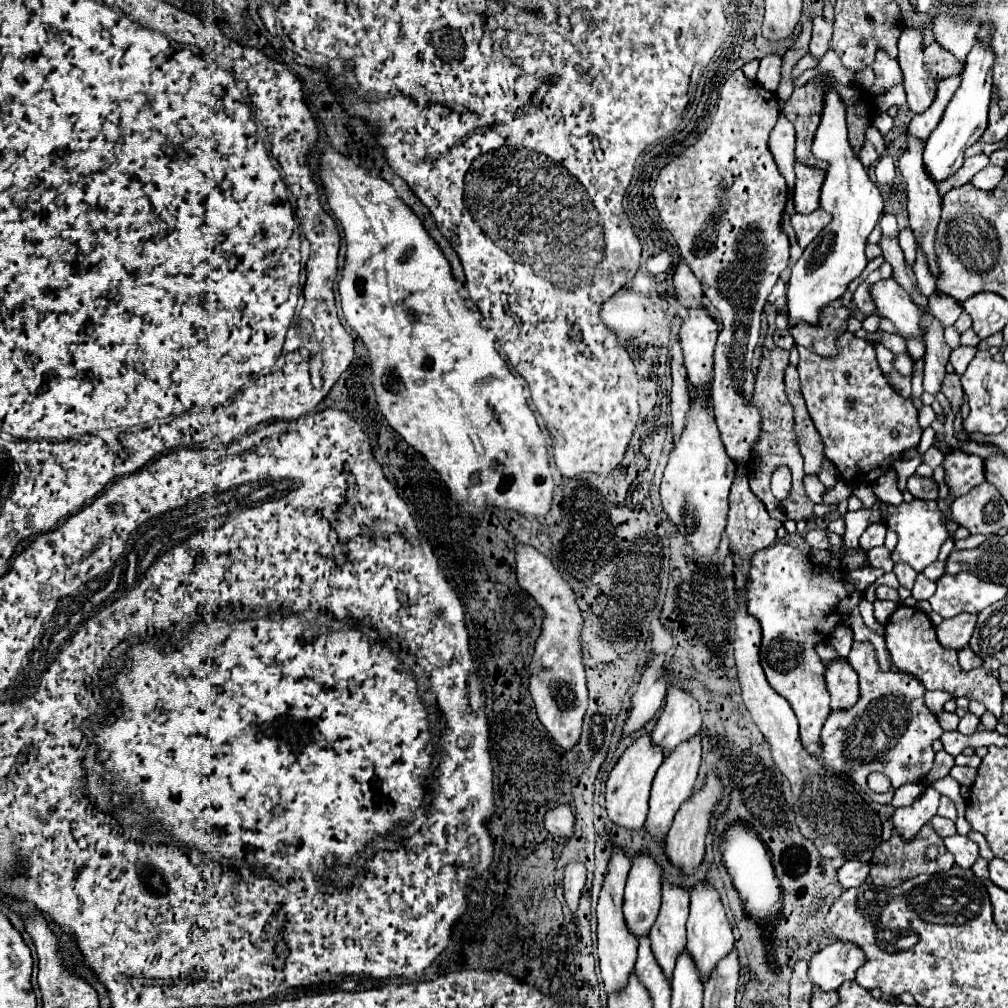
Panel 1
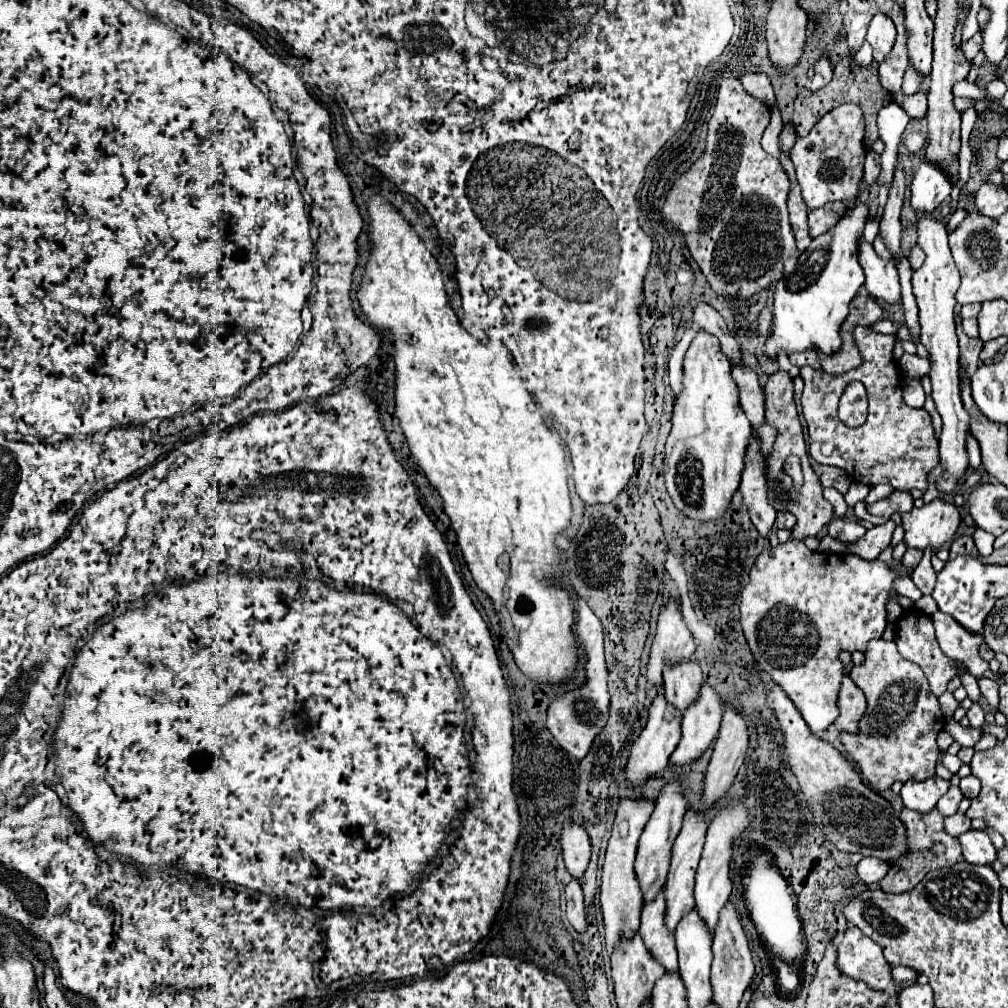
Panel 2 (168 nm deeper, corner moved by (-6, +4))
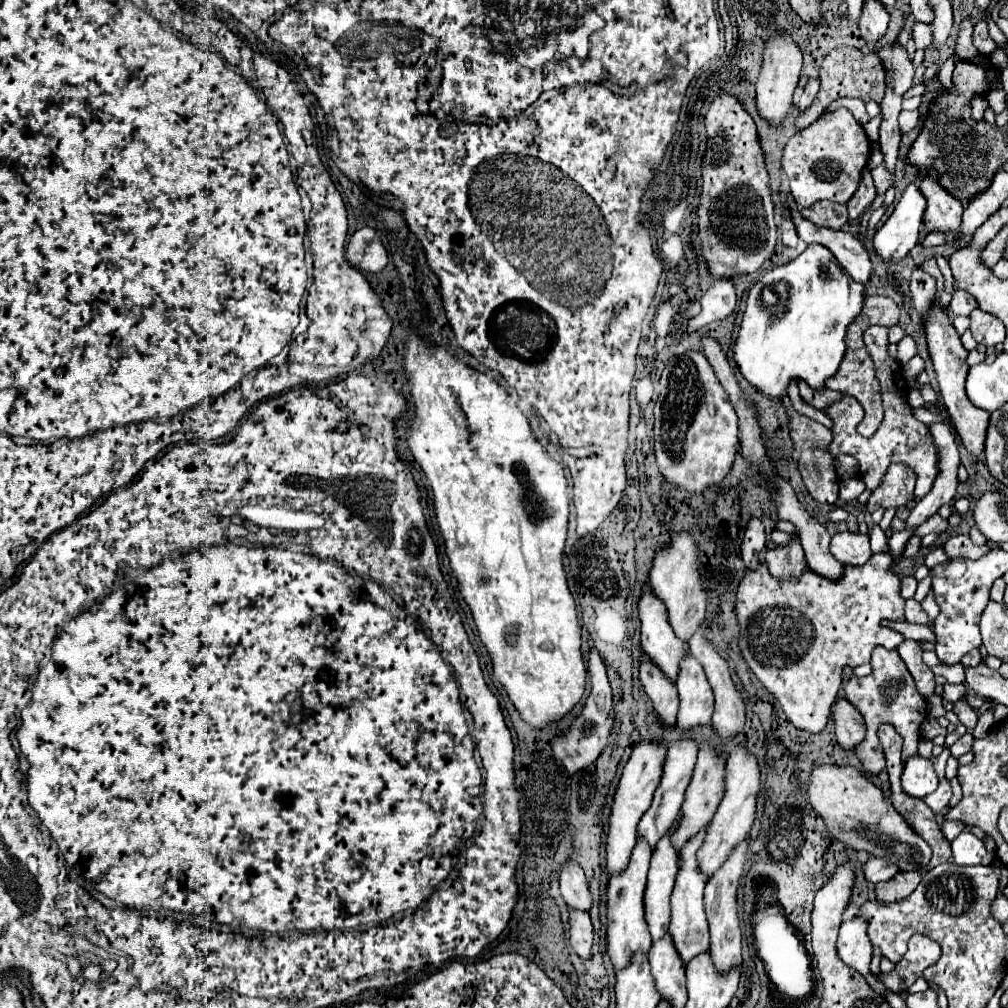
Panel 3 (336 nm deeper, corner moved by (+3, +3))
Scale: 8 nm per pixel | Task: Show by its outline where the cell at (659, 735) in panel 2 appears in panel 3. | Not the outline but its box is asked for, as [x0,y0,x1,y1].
[639,656,679,728]

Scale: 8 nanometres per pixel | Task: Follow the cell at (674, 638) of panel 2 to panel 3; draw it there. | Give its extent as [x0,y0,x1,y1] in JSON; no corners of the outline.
[649,534,705,642]

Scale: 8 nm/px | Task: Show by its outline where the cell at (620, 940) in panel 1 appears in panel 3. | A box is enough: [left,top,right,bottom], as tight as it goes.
[605,742,665,878]

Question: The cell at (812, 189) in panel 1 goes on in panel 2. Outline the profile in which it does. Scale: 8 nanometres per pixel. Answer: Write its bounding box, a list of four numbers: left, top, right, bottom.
[790,103,864,209]

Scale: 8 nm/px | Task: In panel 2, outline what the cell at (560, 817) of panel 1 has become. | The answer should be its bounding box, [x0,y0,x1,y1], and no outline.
[562,823,590,879]

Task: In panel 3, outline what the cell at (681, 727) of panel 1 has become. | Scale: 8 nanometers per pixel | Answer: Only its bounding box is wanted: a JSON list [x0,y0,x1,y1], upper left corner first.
[639,586,689,680]

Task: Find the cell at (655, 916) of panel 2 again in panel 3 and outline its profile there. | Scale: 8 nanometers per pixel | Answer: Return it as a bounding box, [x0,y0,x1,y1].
[645,828,677,940]

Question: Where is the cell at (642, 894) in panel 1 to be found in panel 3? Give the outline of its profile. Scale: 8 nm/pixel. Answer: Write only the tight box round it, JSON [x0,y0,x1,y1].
[637,740,697,850]

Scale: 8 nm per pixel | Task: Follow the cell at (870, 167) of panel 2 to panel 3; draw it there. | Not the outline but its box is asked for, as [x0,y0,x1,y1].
[847,168,875,220]

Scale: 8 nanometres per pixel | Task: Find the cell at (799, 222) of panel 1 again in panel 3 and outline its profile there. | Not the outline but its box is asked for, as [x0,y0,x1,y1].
[801,200,847,230]

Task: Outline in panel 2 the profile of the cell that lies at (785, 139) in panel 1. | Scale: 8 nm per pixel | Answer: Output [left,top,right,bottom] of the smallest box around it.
[780,125,796,155]

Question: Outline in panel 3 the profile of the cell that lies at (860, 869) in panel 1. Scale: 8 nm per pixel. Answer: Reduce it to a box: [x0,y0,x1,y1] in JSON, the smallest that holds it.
[863,856,899,884]

